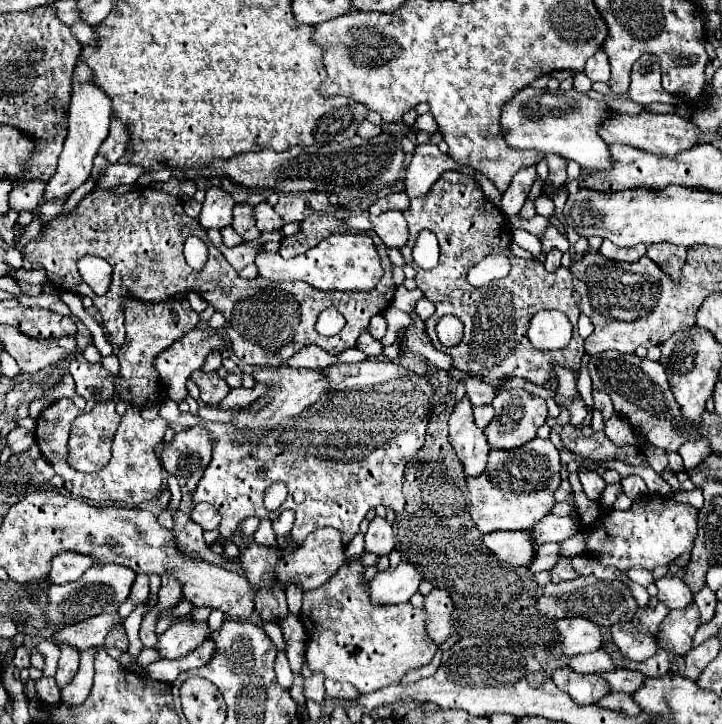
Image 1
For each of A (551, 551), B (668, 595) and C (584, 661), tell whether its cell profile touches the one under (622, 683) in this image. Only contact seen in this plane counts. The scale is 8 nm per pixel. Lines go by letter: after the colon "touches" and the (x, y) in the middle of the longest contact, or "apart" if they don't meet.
A: apart
B: apart
C: touches (610, 670)

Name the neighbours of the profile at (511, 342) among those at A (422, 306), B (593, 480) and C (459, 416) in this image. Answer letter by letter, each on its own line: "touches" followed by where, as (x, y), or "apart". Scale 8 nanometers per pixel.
A: touches (434, 307)
B: apart
C: apart

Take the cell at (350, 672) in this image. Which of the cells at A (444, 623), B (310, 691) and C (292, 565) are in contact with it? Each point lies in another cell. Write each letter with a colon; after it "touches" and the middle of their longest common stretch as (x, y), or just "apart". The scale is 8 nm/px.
A: touches (426, 630)
B: touches (319, 673)
C: touches (327, 581)

